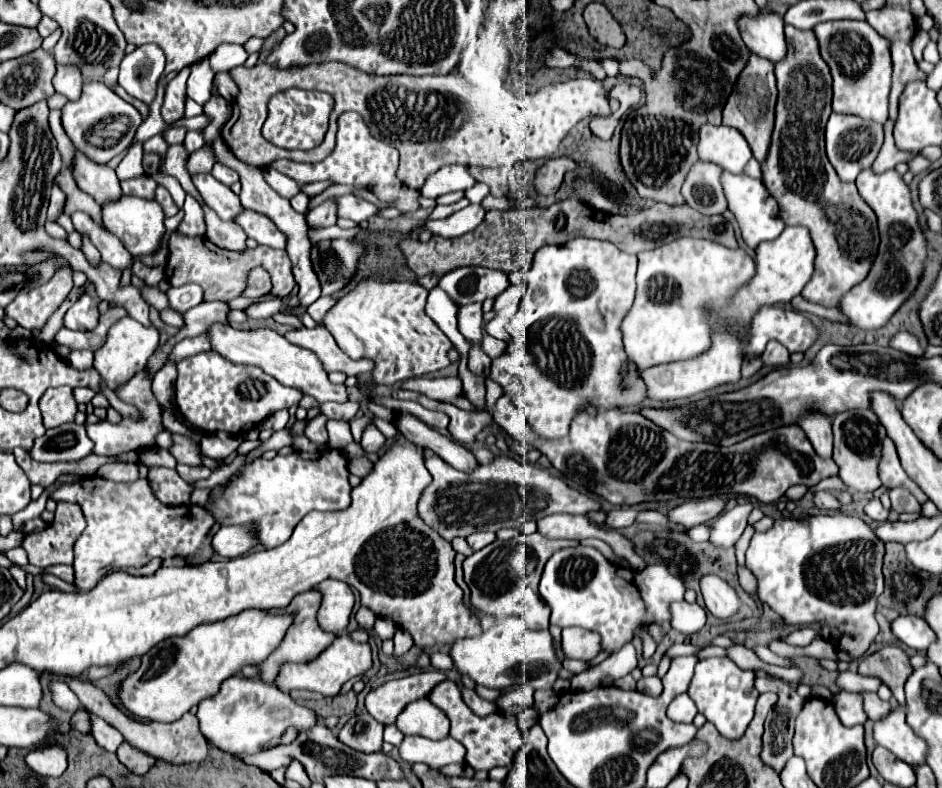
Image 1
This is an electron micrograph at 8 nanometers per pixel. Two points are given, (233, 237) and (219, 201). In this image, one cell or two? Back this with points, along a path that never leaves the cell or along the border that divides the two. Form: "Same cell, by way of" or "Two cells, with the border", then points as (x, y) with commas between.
Two cells, with the border (202, 201), (209, 208), (212, 208), (213, 212), (216, 212), (217, 216), (220, 217), (222, 221), (235, 222)

